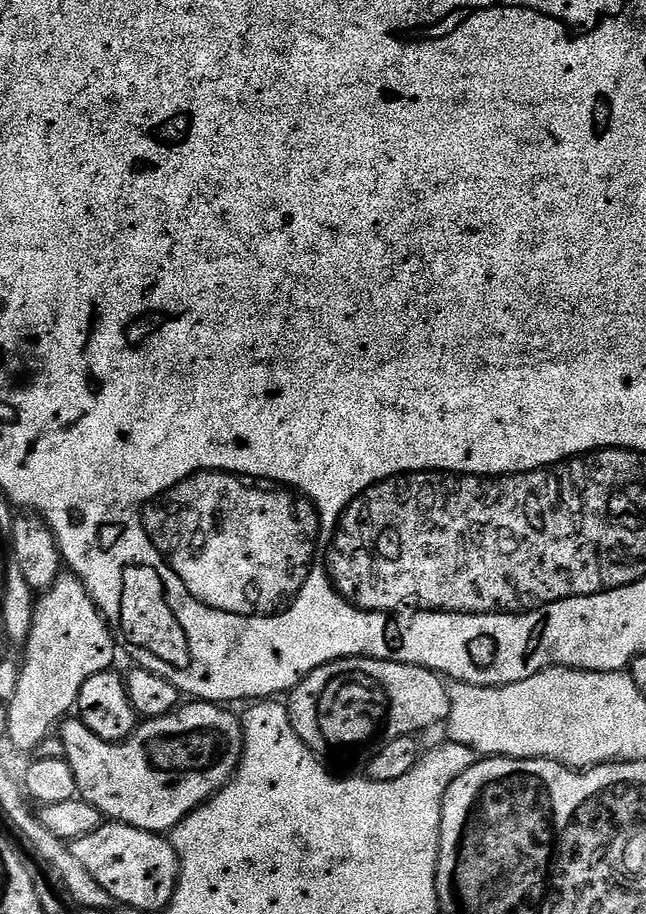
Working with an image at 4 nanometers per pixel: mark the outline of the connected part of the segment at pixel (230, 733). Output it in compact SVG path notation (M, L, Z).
M188 702L185 708L183 705L177 707L174 712L167 712L165 716L159 716L153 720L145 719L143 722L137 723L134 731L125 740L115 742L98 738L98 734L94 734L94 730L90 730L79 718L65 719L59 725L58 735L64 747L64 759L67 760L70 770L74 770L74 782L76 783L79 799L90 802L90 806L97 808L109 821L118 824L129 824L138 830L146 830L157 834L171 833L172 829L177 828L195 808L205 804L217 790L224 787L232 779L237 766L240 765L240 759L244 753L244 730L237 713L235 716L234 713L227 712L224 708L227 707L216 702Z

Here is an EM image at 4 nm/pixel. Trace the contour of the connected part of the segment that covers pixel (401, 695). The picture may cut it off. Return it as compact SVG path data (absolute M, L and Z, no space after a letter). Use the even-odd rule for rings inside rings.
M371 658L336 660L315 668L292 689L286 703L293 732L325 762L331 756L363 761L394 738L416 736L435 724L443 725L450 714L448 689L437 673Z

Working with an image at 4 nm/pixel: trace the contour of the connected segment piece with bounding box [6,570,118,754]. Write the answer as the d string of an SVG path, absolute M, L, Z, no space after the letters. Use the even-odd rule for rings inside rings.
M61 571L49 588L43 589L35 601L33 622L30 626L29 638L22 647L24 664L19 665L20 677L18 690L14 690L14 698L7 701L8 705L8 732L7 743L12 743L20 752L35 753L36 748L47 736L53 735L54 729L69 715L68 711L76 708L82 686L94 674L107 672L118 657L116 641L112 629L101 616L87 586L73 576L71 572Z

